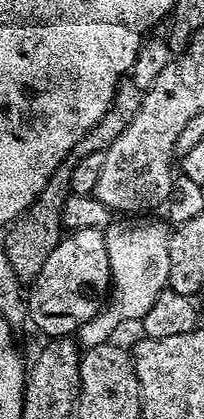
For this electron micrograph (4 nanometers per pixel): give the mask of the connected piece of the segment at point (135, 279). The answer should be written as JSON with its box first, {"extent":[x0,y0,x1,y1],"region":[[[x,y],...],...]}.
{"extent":[76,218,172,349],"region":[[[118,218],[104,229],[112,287],[104,307],[92,319],[78,327],[76,340],[83,349],[107,343],[112,330],[120,322],[129,319],[142,321],[152,302],[156,302],[156,298],[167,291],[169,240],[172,232],[161,219],[146,219],[150,218]]]}

